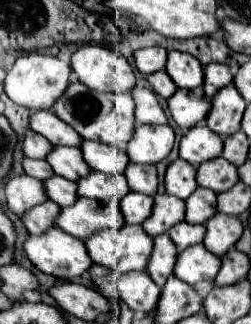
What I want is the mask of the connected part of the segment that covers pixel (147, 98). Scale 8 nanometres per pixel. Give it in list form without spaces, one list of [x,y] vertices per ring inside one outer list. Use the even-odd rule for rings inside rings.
[[[136,86],[132,90],[132,98],[136,102],[136,122],[138,124],[166,124],[168,122],[164,110],[152,90]]]

